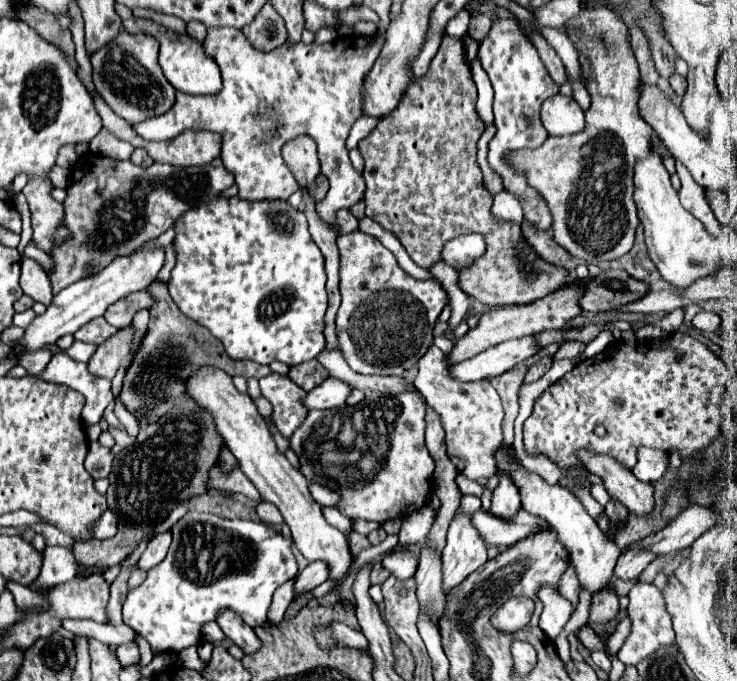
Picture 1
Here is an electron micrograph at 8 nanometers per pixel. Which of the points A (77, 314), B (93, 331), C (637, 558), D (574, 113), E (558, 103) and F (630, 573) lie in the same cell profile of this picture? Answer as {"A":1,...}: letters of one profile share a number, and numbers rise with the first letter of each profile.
{"A":1,"B":2,"C":3,"D":4,"E":4,"F":3}

